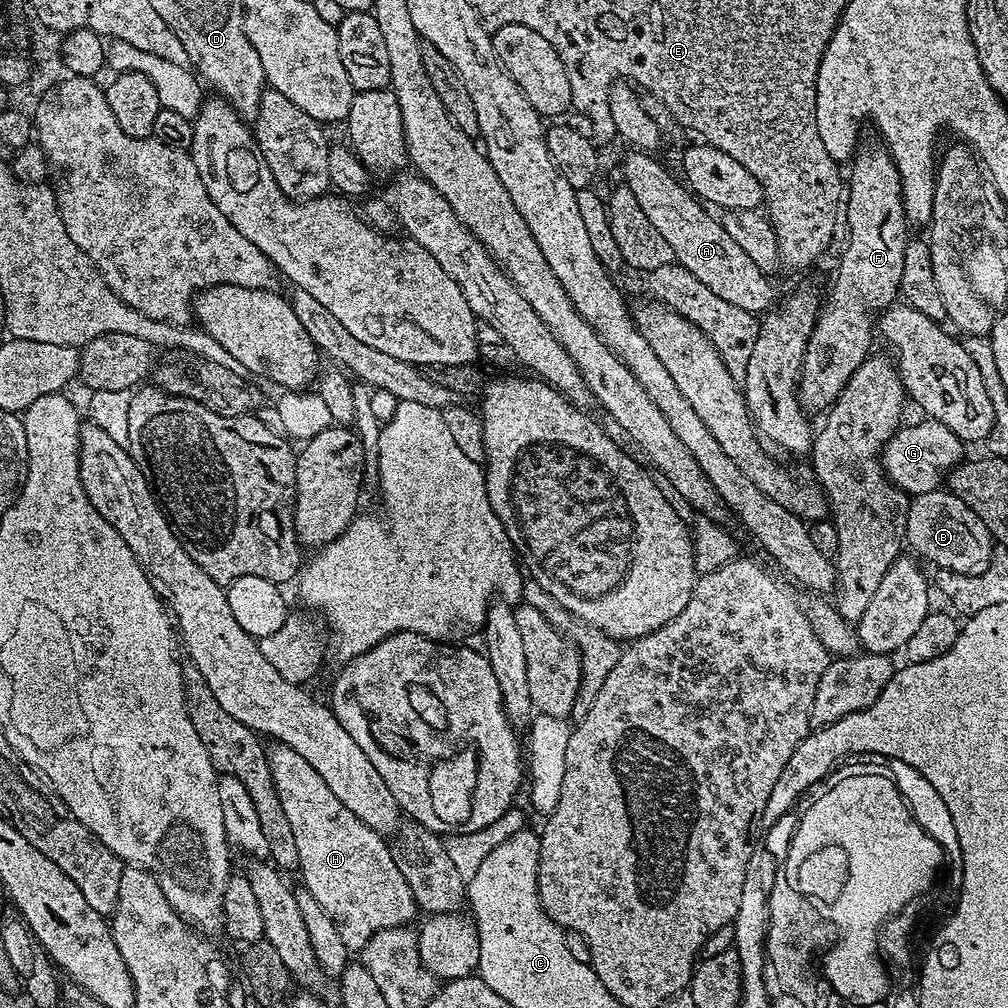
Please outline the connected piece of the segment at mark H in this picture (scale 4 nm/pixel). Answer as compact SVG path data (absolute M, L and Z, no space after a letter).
M276 746L273 752L269 751L267 753L267 758L270 774L274 778L274 786L278 790L278 798L282 801L282 811L286 814L286 819L290 821L290 827L294 829L294 842L298 845L298 862L300 863L298 875L304 879L303 891L312 895L314 902L318 902L318 906L322 906L324 913L332 919L338 930L341 945L345 949L361 948L361 950L364 950L379 937L382 930L411 925L413 923L412 919L418 916L416 900L412 896L410 886L406 886L406 878L402 878L402 870L398 870L398 866L394 862L389 841L385 837L379 836L374 830L370 830L370 826L366 826L366 822L362 822L362 818L350 814L350 810L346 810L346 806L342 806L342 802L338 802L338 798L330 790L330 786L326 786L326 782L322 782L322 774L318 774L318 770L314 770L314 766L310 766L310 762L306 762L306 758L302 758L302 754L298 754L298 750L285 746Z

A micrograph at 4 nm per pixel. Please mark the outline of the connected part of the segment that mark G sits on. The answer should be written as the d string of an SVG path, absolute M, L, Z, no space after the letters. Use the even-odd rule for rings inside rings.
M920 418L917 424L905 423L897 428L882 453L882 467L884 475L900 488L907 492L909 497L921 496L927 492L937 491L940 484L945 483L946 477L957 464L965 459L965 441L950 430L950 426L942 426L942 422Z

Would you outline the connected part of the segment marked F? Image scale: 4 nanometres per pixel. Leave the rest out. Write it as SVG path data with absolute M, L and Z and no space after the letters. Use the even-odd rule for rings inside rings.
M860 146L850 167L852 173L846 176L849 202L844 253L840 256L828 301L825 304L823 301L819 309L810 341L810 363L798 384L800 407L808 414L827 413L836 403L848 379L873 351L872 332L874 336L874 317L878 310L894 304L901 295L902 266L910 241L910 225L904 213L896 164L883 146Z

